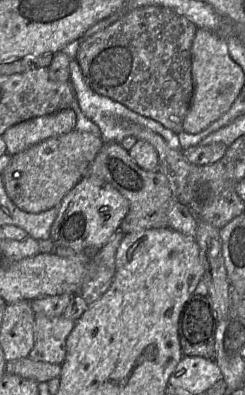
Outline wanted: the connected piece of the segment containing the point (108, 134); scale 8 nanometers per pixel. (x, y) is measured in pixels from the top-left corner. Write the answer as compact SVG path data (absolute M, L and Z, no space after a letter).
M71 59L69 65L69 72L70 72L69 81L72 83L74 87L76 99L78 101L80 109L88 119L90 119L100 128L100 132L101 132L100 138L103 143L110 143L110 142L121 143L125 137L128 137L128 130L123 127L123 122L131 121L139 125L142 125L145 128L159 134L168 143L168 145L171 148L179 149L179 150L181 149L178 135L173 131L165 128L162 124L160 124L155 120L142 116L130 110L126 106L106 96L99 95L94 91L92 91L87 86L80 65L76 59Z

